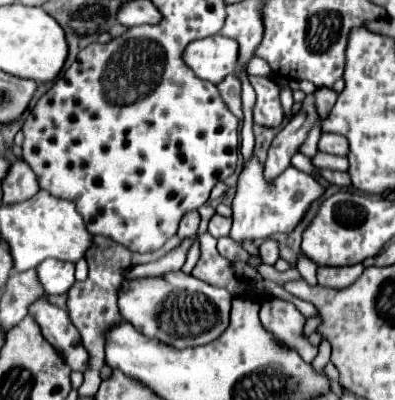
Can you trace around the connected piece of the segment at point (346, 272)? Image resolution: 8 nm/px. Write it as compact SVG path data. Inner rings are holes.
M357 264L357 266L343 266L343 268L319 266L319 268L317 268L317 280L319 280L319 286L341 290L341 288L351 286L351 284L361 276L363 268L365 268L363 264Z

